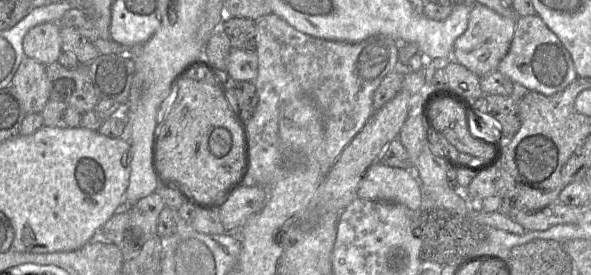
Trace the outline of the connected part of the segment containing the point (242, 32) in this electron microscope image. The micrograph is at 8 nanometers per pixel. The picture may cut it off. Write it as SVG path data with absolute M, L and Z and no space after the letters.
M229 17L222 23L222 29L228 37L231 47L245 52L257 49L257 21L245 17Z

